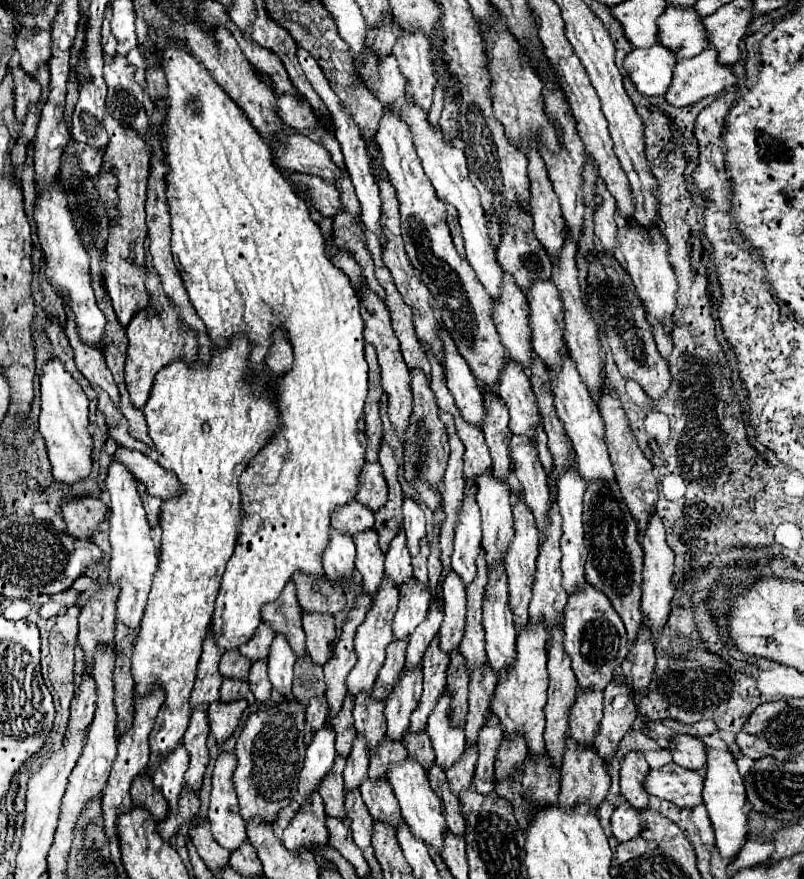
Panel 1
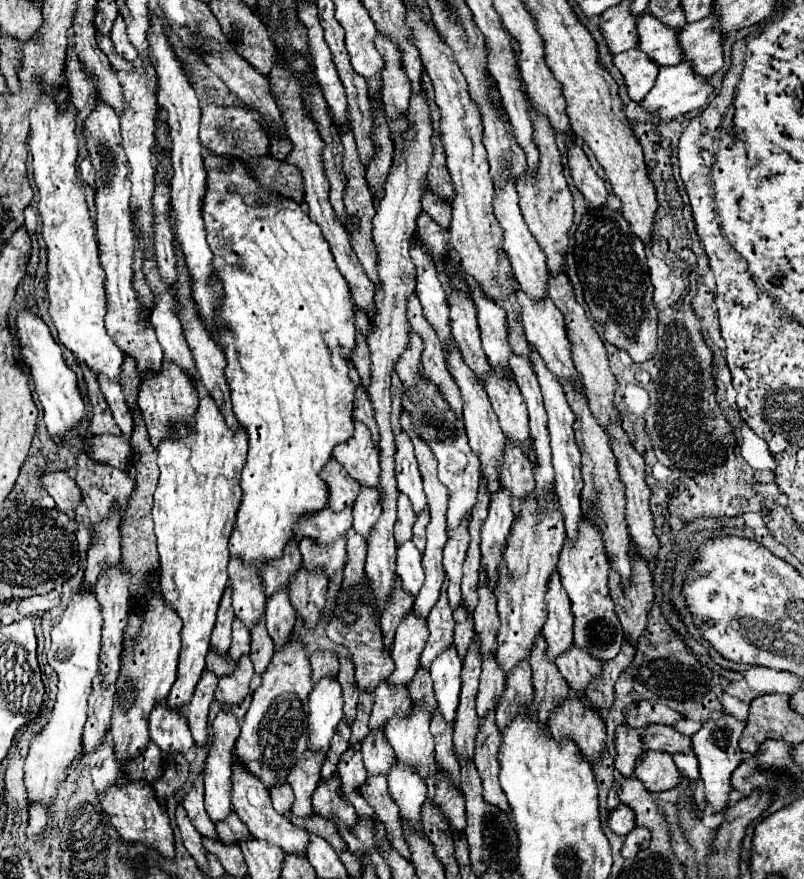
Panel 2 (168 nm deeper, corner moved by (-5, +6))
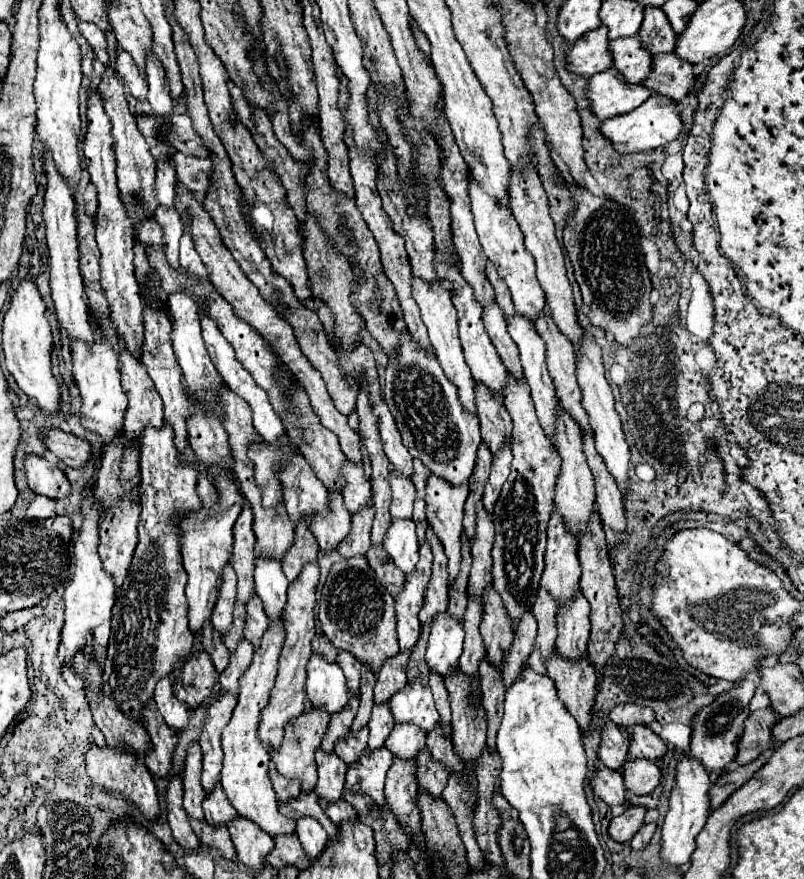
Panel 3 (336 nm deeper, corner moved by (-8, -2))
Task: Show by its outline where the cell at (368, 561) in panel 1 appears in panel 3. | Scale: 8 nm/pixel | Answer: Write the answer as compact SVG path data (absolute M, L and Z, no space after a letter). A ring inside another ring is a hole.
M346 461L344 465L344 477L346 477L346 489L342 493L344 505L352 515L356 515L370 505L372 497L370 481L366 479L362 465L354 465L350 461Z

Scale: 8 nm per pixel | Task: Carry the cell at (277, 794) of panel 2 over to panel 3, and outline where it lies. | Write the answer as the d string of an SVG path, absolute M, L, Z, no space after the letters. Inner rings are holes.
M270 765L270 779L272 779L272 787L276 791L276 797L280 803L286 803L286 801L292 801L292 799L298 799L300 797L300 783L298 781L290 781L286 777L282 777L274 765Z

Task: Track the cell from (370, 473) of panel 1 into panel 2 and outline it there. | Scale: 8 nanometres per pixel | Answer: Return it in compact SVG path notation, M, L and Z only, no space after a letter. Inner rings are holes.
M355 419L355 429L351 441L335 447L333 457L347 469L347 473L361 485L379 485L379 453L373 445L369 429Z

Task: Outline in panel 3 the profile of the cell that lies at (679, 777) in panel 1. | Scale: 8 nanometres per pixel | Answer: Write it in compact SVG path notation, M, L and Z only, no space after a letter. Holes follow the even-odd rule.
M628 759L622 767L626 789L634 795L650 795L662 781L662 771L652 761Z

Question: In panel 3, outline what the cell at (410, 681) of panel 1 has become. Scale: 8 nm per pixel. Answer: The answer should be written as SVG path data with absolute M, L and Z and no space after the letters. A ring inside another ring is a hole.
M428 541L420 547L420 561L414 577L406 577L404 591L396 599L396 615L398 615L398 643L400 651L412 651L418 637L420 637L420 621L418 613L426 599L426 587L432 573L432 551Z

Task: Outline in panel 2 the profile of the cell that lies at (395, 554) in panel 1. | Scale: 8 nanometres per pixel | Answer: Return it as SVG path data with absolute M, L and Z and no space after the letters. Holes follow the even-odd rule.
M399 495L397 501L397 521L395 521L395 539L397 543L405 543L413 537L413 523L415 523L415 511L407 495Z

